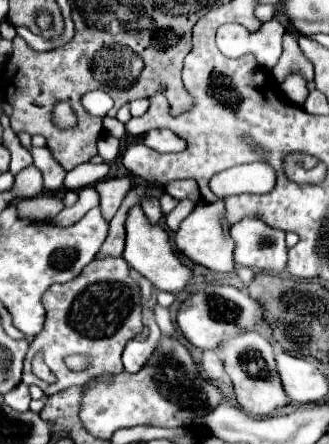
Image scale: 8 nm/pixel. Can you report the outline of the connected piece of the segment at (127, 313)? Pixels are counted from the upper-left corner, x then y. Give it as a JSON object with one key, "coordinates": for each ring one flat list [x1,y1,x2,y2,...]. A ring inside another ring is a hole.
{"coordinates":[[123,257,95,259,91,261,91,265,87,265,87,269,83,269,79,277,75,277,75,281,51,285,43,293,43,307,47,311,45,327,29,345,23,383,37,385,43,391,61,391,65,387,85,385,89,379,101,373,123,373,121,353,125,345,143,331,141,289],[35,353,43,353,45,363,55,373,57,381,53,385,37,379,31,373,31,359,35,357],[69,355,85,355,89,359,89,367,85,371,71,371,65,365,65,357]]}

